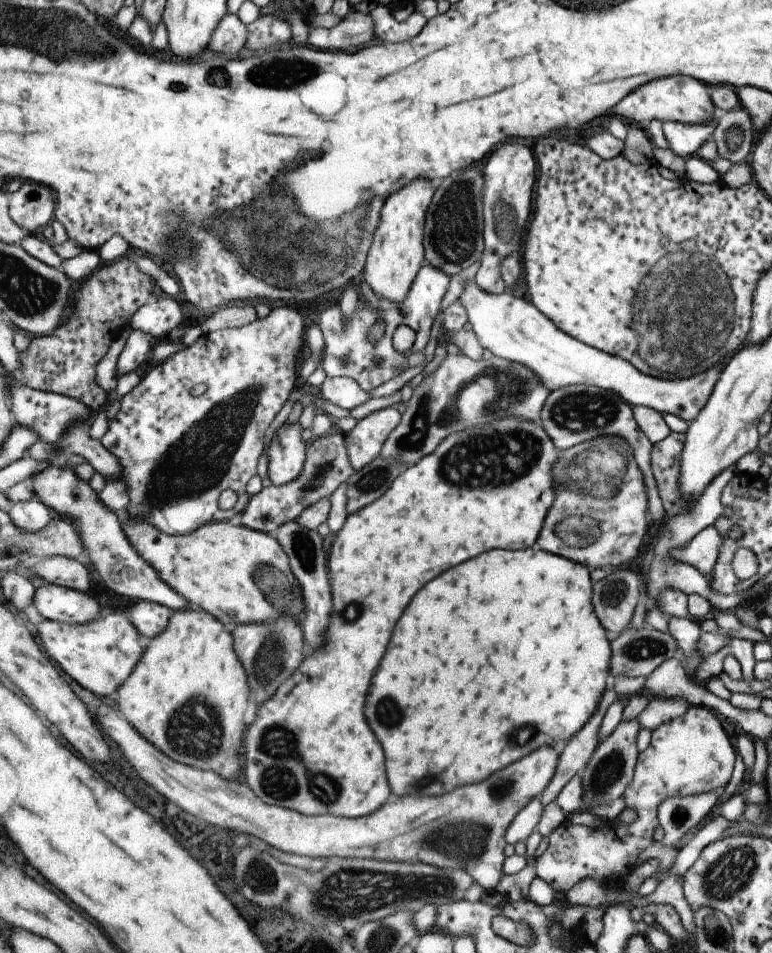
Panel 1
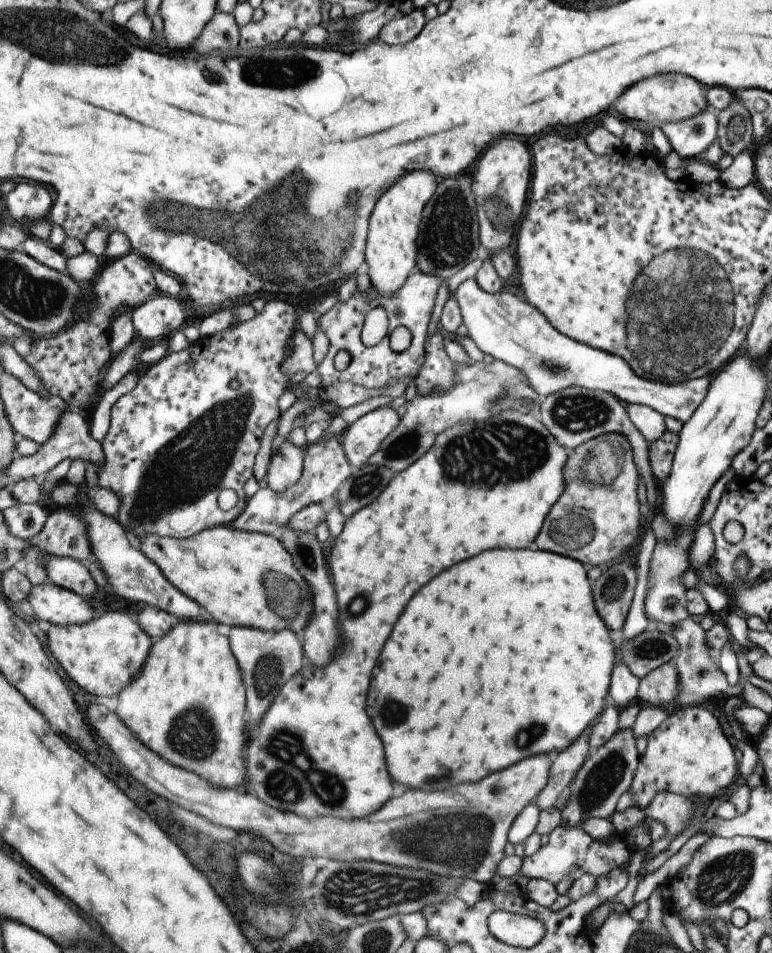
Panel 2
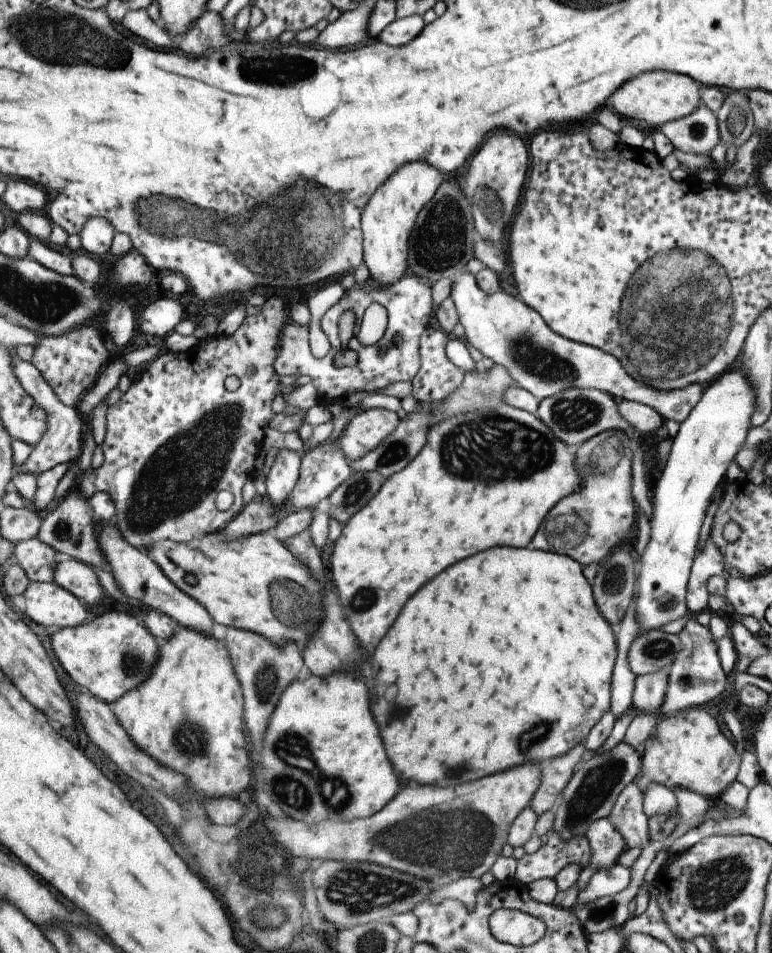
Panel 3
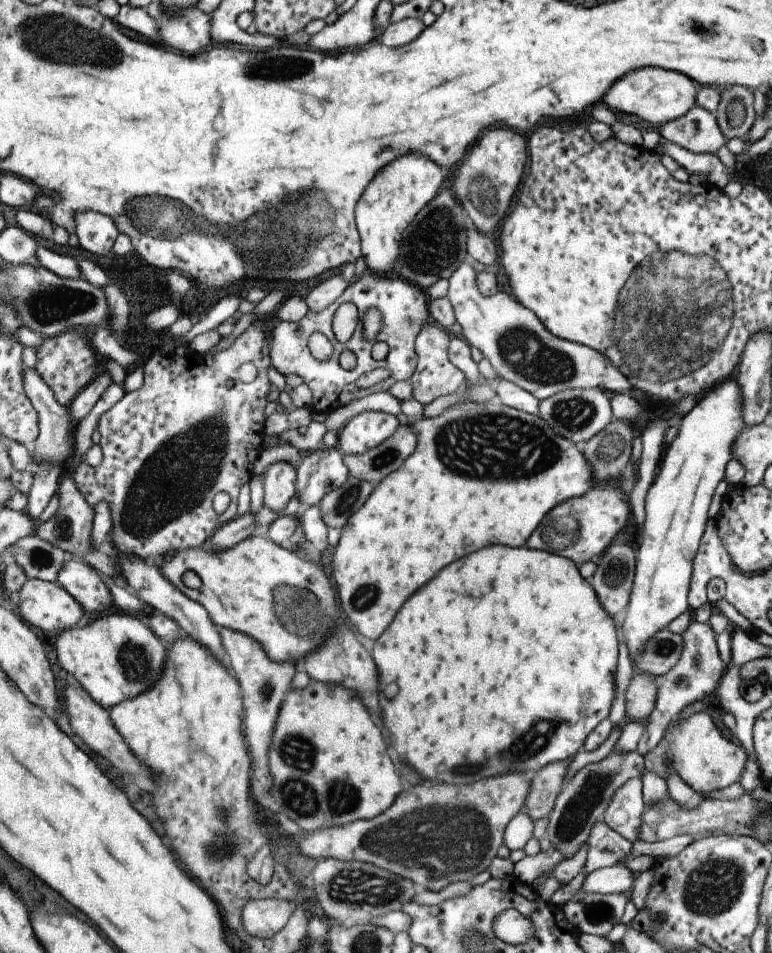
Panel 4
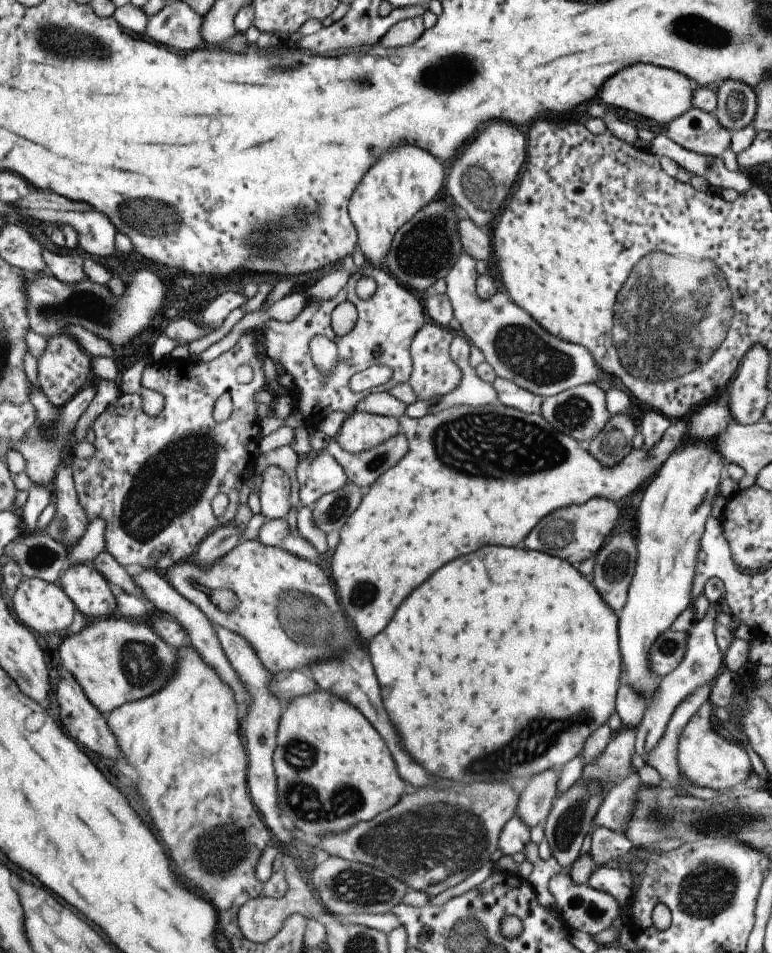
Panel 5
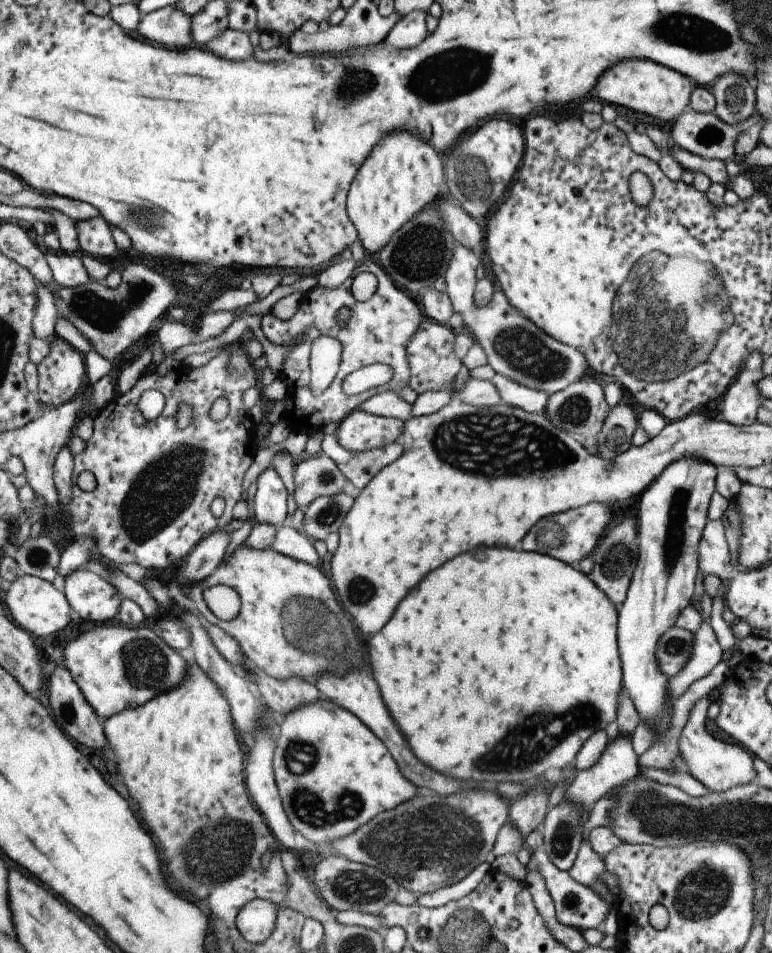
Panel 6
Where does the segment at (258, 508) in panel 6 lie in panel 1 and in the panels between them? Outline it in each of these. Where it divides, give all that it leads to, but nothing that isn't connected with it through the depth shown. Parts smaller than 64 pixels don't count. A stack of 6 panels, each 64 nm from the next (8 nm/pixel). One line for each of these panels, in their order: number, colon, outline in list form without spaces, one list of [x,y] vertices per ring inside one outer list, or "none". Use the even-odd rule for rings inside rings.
1: [[[283,424],[277,428],[275,436],[269,444],[265,444],[263,452],[267,456],[267,474],[273,486],[289,486],[295,482],[309,460],[309,442],[303,440],[305,426]]]
2: [[[287,440],[269,462],[267,488],[275,494],[285,494],[291,486],[297,486],[305,474],[305,454],[305,448],[299,448]]]
3: [[[281,450],[275,456],[275,462],[265,476],[265,496],[269,496],[275,506],[285,506],[285,502],[289,502],[293,490],[301,482],[301,468],[303,458],[293,450]]]
4: [[[277,462],[271,464],[263,478],[263,506],[273,512],[283,512],[293,496],[297,496],[299,466]]]
5: [[[279,466],[263,468],[263,482],[259,486],[261,516],[267,520],[283,520],[291,510],[291,478]]]

